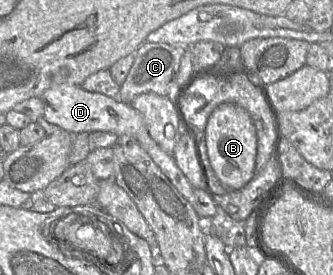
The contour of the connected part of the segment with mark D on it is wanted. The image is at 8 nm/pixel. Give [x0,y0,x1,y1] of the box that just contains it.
[41,84,195,204]

